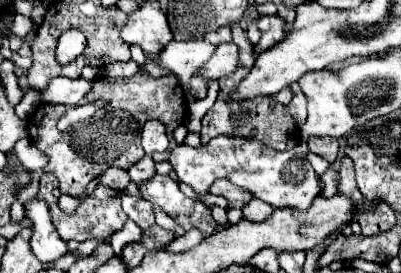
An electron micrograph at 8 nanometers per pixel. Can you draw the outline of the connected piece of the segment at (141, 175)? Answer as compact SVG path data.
M146 154L142 160L138 160L138 164L134 164L134 168L128 170L128 174L130 174L130 178L132 178L134 184L142 184L150 176L154 176L156 174L156 164L154 164L152 156Z

